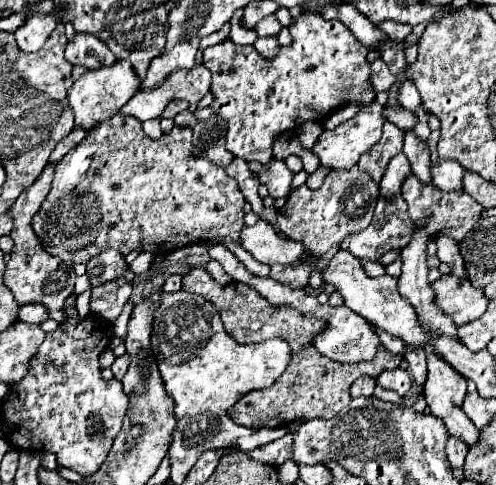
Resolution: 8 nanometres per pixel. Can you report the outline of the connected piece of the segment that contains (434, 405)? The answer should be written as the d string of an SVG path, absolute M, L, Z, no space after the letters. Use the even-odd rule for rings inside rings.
M431 348L425 350L427 352L427 360L429 360L429 376L427 376L427 382L423 386L423 394L425 394L425 400L427 400L427 406L431 410L433 416L441 418L445 422L445 428L449 432L449 436L453 438L459 438L463 440L469 448L473 444L477 444L479 440L479 430L475 428L475 424L469 420L469 416L465 416L461 404L463 404L463 398L465 398L465 388L467 388L467 380L463 376L459 376L449 364L445 364L445 360L441 360Z

